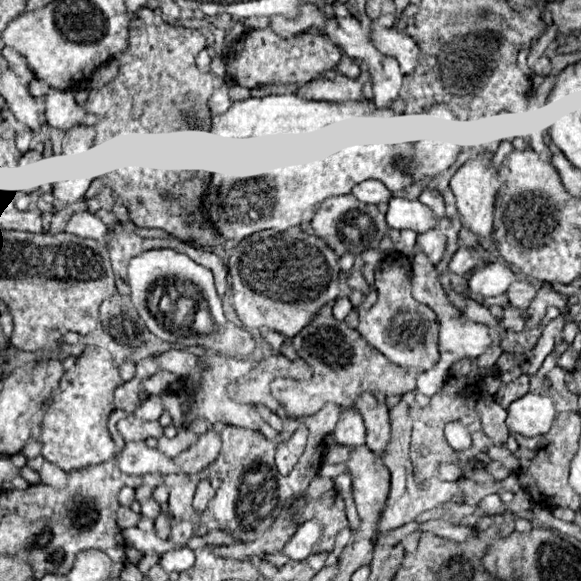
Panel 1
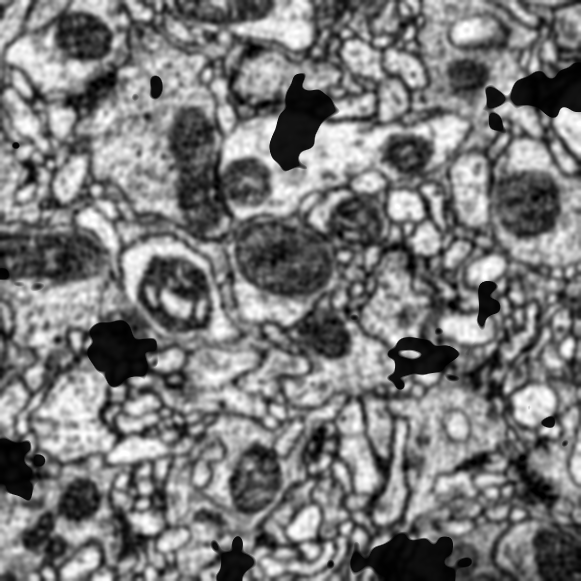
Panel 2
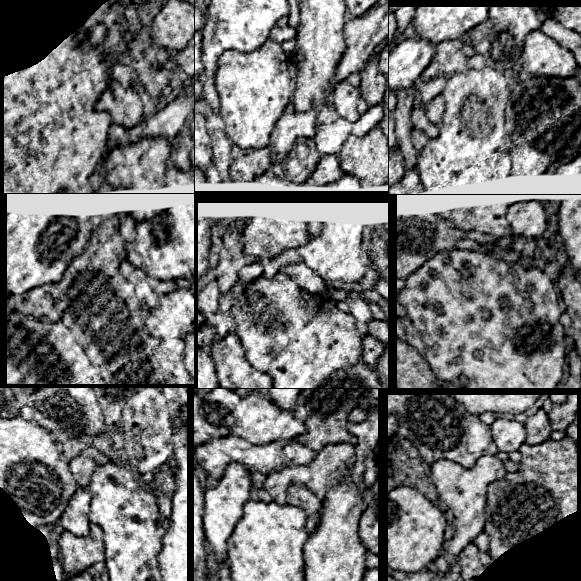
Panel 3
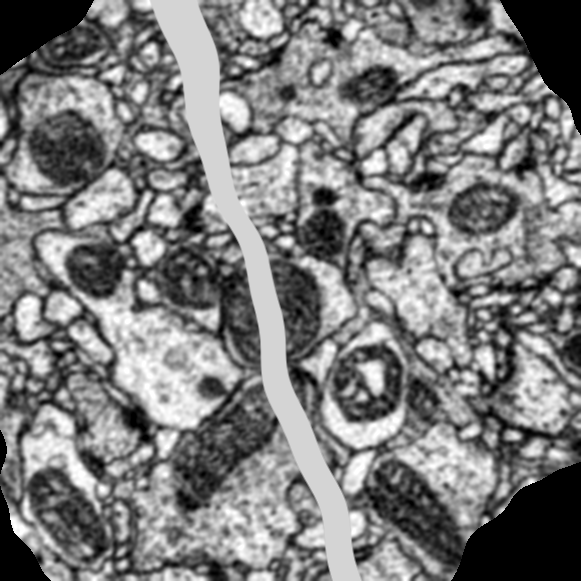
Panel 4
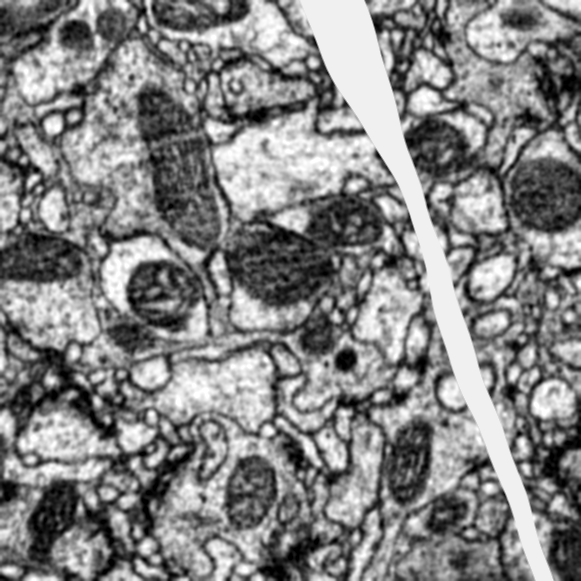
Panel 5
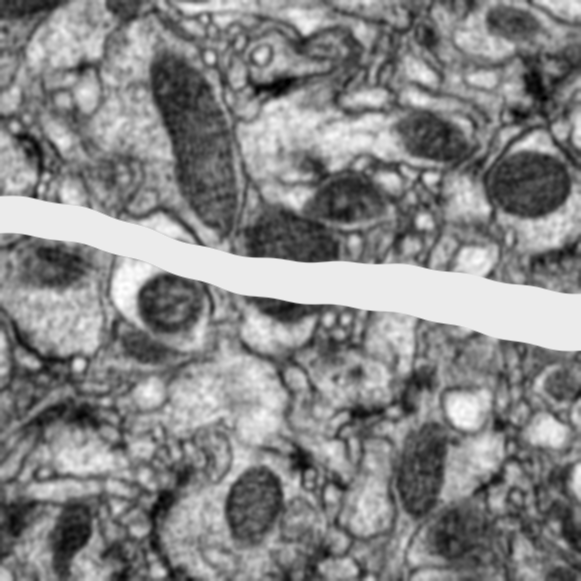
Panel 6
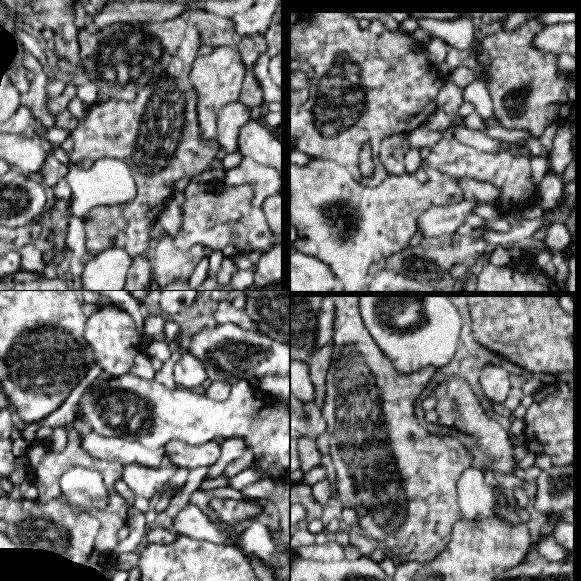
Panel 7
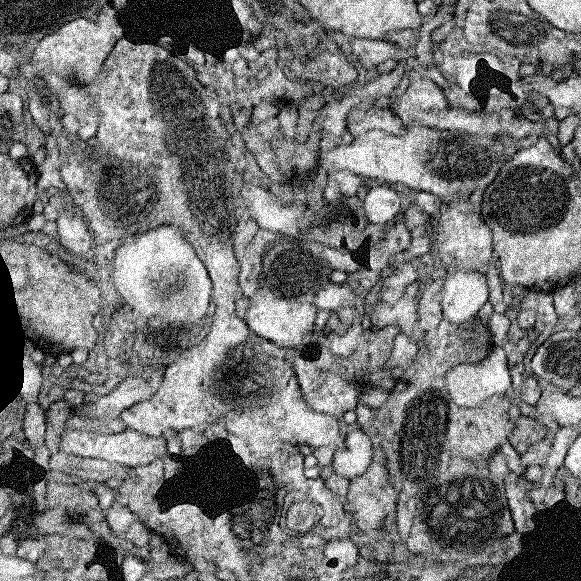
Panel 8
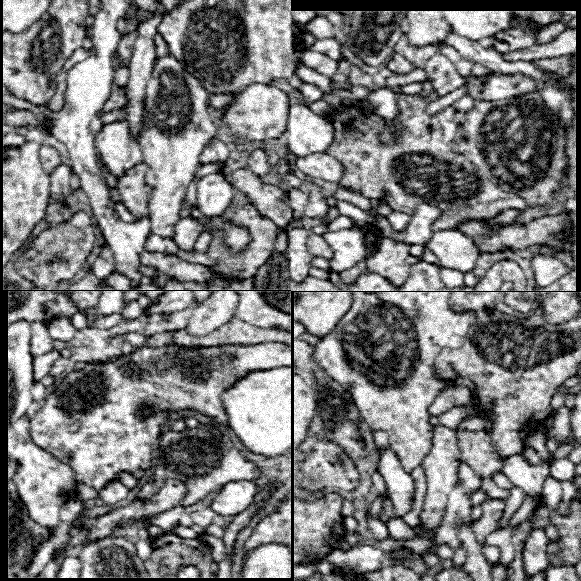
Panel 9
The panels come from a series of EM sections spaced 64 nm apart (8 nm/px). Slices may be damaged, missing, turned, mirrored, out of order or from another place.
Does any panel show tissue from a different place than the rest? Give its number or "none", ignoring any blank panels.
3

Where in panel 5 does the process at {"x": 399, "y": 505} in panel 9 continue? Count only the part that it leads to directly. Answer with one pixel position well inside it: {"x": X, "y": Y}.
{"x": 151, "y": 376}

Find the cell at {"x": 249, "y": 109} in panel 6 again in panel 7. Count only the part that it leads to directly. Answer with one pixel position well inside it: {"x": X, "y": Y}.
{"x": 309, "y": 455}

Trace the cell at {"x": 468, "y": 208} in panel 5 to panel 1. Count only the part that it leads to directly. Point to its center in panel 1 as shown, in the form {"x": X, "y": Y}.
{"x": 475, "y": 186}

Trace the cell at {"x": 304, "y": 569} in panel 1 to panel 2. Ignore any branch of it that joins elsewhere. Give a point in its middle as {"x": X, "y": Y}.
{"x": 278, "y": 553}

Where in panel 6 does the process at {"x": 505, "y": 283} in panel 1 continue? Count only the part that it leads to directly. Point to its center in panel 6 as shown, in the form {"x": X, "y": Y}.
{"x": 475, "y": 262}

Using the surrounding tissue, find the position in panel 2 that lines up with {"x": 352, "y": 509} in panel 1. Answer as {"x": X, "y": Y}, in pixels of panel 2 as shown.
{"x": 351, "y": 499}

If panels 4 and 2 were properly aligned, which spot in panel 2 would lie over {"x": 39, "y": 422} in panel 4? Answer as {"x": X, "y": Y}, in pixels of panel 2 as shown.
{"x": 316, "y": 24}

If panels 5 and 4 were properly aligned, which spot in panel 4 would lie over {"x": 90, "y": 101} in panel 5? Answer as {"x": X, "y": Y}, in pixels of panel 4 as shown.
{"x": 220, "y": 562}

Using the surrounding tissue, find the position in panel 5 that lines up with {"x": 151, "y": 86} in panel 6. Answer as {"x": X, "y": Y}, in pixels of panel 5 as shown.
{"x": 135, "y": 112}

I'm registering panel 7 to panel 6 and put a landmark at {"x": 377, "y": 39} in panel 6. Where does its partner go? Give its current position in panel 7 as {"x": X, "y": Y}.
{"x": 185, "y": 518}

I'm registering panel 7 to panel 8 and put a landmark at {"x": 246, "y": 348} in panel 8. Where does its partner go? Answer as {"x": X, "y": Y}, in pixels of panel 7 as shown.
{"x": 333, "y": 249}

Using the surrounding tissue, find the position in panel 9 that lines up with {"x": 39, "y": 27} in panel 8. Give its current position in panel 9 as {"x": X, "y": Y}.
{"x": 19, "y": 522}

